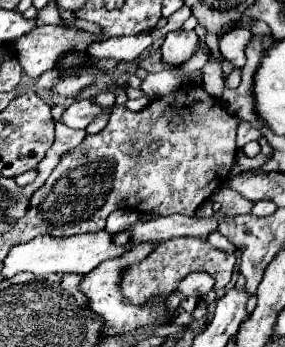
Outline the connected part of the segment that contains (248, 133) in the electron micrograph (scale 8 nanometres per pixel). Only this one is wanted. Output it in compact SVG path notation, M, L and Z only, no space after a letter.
M246 120L238 122L238 134L236 134L236 146L238 148L242 148L250 140L258 140L260 136L262 136L260 130L256 130L250 122L246 122Z

